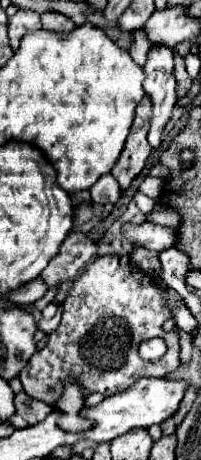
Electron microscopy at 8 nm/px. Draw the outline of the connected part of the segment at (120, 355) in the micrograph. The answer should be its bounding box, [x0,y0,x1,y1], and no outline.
[20,255,180,407]

